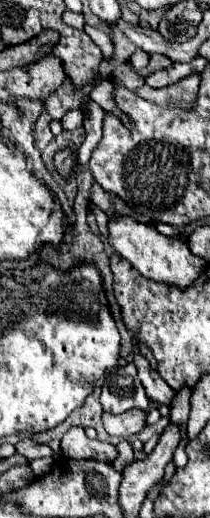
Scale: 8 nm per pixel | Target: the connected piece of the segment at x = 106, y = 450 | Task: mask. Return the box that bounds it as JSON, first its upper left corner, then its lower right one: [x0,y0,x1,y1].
[62,426,116,462]

